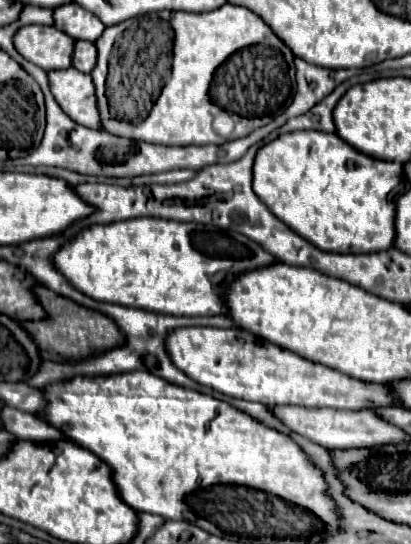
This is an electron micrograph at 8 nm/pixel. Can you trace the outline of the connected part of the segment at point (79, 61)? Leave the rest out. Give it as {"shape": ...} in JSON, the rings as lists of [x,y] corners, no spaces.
{"shape":[[[76,40],[74,54],[72,54],[72,66],[76,70],[88,74],[90,68],[94,68],[94,60],[96,60],[96,46],[86,40]]]}

